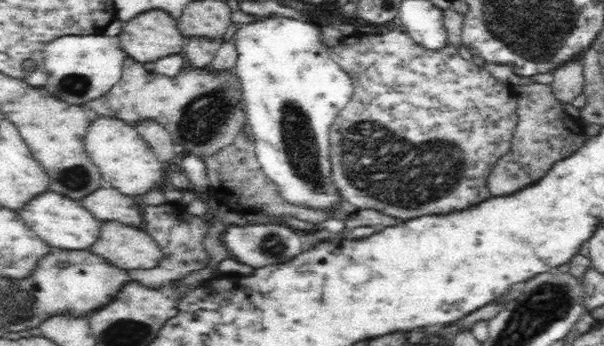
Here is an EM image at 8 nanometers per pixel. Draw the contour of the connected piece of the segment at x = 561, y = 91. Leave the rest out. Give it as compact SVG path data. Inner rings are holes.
M580 61L568 63L553 71L549 83L552 97L560 105L570 107L574 99L583 93L585 79Z

